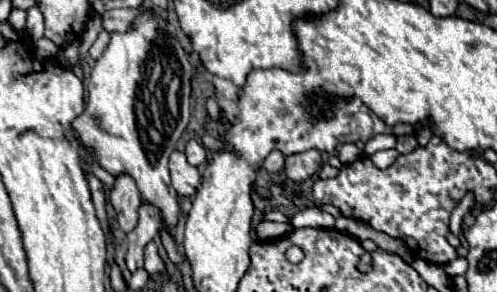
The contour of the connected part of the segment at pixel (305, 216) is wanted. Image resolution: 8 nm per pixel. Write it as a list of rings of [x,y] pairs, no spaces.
[[[316,206],[300,210],[292,216],[294,228],[334,228],[334,218]]]

